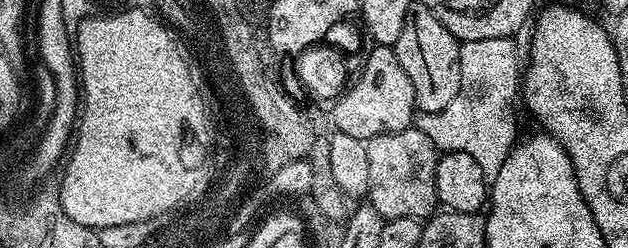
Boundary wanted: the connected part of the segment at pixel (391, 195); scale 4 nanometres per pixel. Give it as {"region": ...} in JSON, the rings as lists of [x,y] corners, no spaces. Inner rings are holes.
{"region":[[[412,126],[366,141],[369,154],[370,203],[379,209],[384,221],[393,218],[427,218],[436,211],[439,195],[435,185],[440,153],[428,134]]]}

